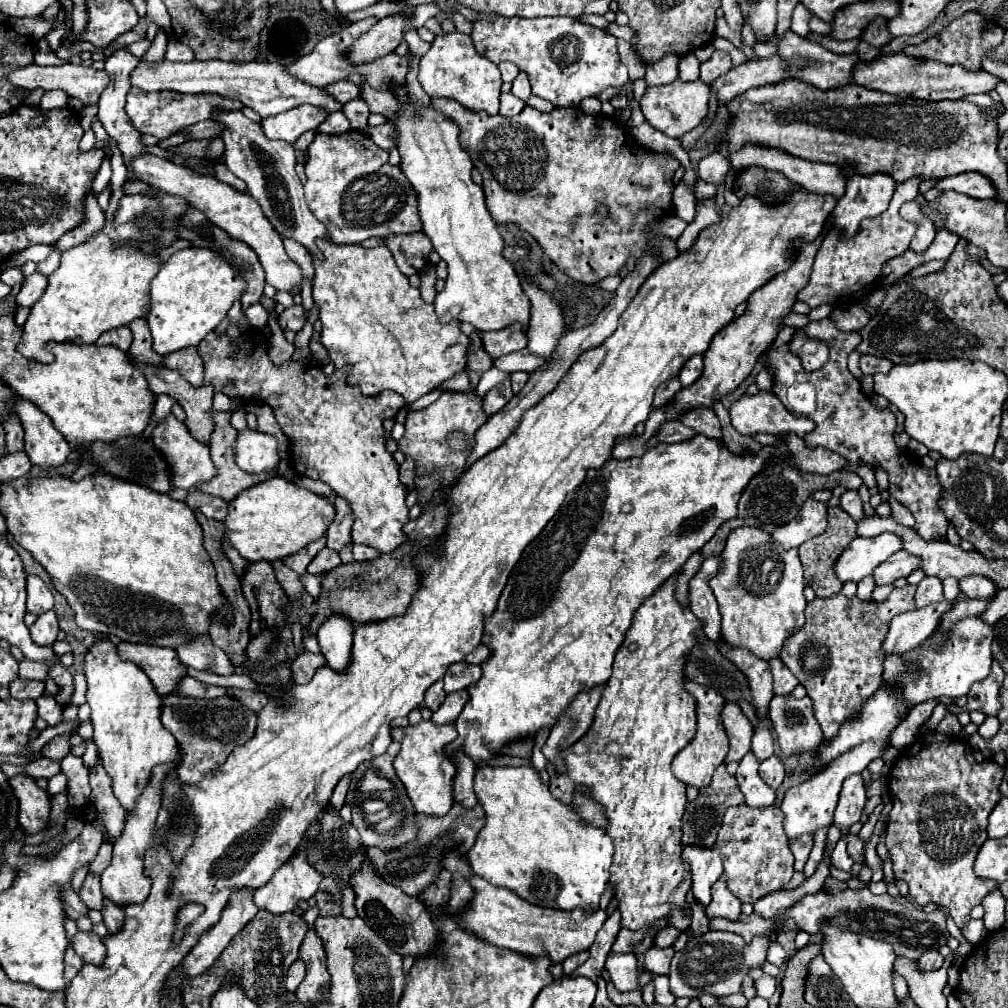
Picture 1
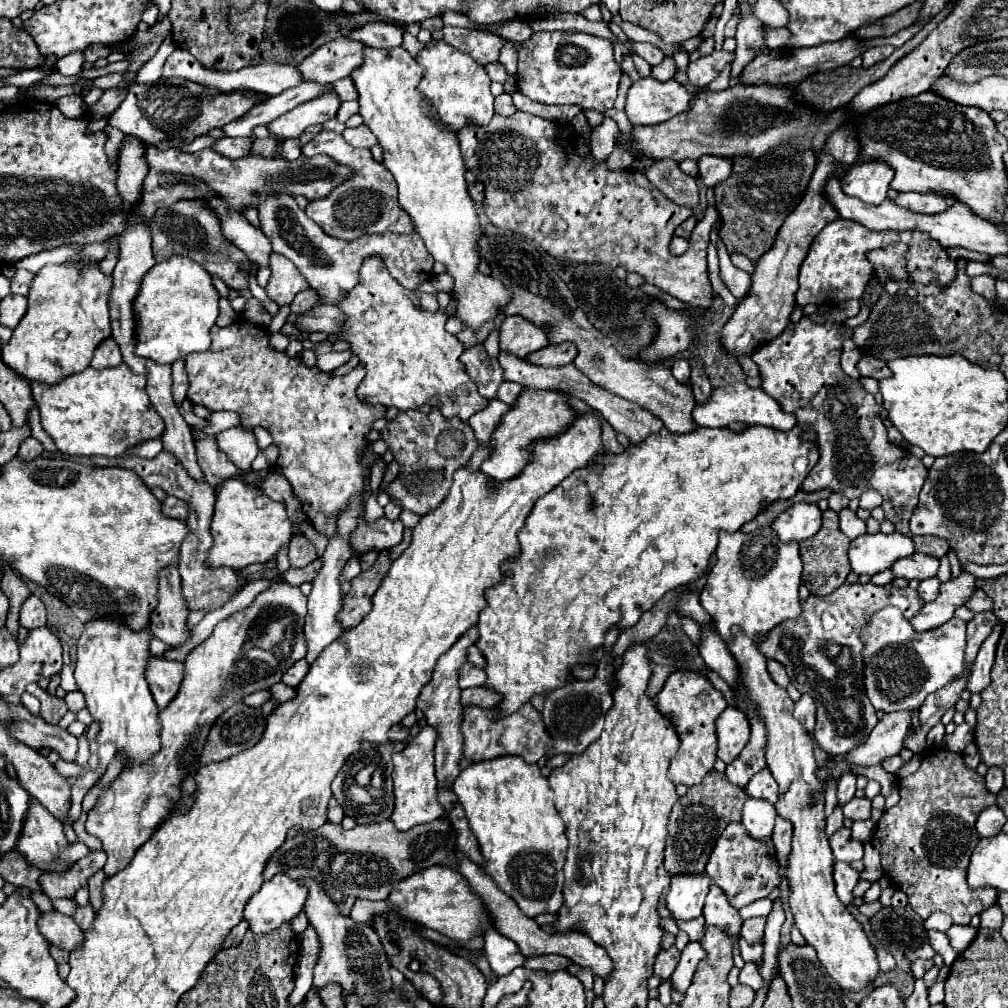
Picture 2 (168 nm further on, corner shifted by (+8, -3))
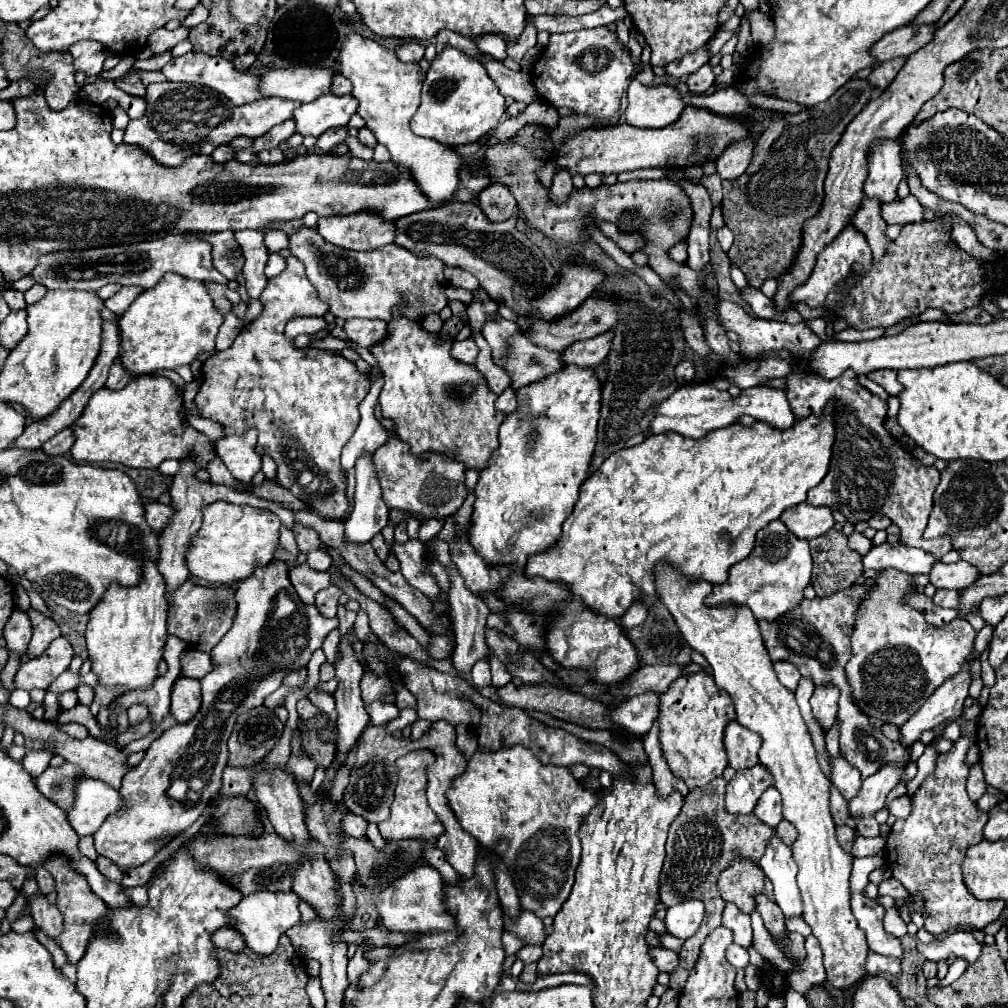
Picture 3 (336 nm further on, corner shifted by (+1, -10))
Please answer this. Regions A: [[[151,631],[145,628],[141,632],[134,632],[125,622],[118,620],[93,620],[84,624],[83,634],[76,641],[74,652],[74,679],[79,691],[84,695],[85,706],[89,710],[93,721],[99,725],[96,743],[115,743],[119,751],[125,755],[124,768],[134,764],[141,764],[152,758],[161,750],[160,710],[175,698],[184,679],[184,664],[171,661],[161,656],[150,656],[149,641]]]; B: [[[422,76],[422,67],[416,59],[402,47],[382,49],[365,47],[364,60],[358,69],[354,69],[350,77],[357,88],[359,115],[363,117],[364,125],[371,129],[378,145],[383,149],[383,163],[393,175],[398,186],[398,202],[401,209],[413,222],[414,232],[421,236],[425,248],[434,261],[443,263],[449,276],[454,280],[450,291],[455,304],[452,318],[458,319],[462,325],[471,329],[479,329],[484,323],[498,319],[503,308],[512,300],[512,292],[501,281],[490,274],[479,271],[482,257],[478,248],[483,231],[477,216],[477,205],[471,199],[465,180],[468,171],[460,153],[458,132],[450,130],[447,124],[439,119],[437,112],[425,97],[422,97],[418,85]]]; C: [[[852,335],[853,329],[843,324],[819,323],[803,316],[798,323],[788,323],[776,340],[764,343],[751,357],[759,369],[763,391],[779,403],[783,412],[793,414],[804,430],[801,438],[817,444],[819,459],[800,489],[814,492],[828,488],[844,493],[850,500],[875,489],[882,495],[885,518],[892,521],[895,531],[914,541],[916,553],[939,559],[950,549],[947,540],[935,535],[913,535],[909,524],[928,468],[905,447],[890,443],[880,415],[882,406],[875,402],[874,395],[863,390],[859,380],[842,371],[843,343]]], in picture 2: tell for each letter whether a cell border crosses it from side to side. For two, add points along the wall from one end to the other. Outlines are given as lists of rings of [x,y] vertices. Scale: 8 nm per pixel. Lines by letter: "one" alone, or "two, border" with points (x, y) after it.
A: two, border (149, 655), (144, 664), (144, 678), (155, 704), (160, 709)
B: one
C: one

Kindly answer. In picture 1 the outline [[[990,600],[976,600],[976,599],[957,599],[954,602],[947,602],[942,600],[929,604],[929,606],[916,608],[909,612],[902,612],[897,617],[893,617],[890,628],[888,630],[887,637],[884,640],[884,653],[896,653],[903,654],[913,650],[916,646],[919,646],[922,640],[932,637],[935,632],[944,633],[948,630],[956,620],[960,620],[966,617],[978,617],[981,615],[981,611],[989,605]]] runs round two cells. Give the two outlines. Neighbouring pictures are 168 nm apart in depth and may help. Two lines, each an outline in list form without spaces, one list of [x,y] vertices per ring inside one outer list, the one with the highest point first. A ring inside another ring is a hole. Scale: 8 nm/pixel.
[[[942,600],[929,606],[902,612],[893,617],[887,637],[884,640],[884,653],[903,654],[919,646],[922,640],[932,637],[938,631],[943,615],[955,606],[954,602]]]
[[[966,599],[955,601],[955,606],[949,613],[943,615],[943,619],[938,628],[938,633],[944,633],[948,630],[956,620],[960,620],[966,617],[978,617],[981,615],[981,611],[989,605],[990,600],[976,600]]]

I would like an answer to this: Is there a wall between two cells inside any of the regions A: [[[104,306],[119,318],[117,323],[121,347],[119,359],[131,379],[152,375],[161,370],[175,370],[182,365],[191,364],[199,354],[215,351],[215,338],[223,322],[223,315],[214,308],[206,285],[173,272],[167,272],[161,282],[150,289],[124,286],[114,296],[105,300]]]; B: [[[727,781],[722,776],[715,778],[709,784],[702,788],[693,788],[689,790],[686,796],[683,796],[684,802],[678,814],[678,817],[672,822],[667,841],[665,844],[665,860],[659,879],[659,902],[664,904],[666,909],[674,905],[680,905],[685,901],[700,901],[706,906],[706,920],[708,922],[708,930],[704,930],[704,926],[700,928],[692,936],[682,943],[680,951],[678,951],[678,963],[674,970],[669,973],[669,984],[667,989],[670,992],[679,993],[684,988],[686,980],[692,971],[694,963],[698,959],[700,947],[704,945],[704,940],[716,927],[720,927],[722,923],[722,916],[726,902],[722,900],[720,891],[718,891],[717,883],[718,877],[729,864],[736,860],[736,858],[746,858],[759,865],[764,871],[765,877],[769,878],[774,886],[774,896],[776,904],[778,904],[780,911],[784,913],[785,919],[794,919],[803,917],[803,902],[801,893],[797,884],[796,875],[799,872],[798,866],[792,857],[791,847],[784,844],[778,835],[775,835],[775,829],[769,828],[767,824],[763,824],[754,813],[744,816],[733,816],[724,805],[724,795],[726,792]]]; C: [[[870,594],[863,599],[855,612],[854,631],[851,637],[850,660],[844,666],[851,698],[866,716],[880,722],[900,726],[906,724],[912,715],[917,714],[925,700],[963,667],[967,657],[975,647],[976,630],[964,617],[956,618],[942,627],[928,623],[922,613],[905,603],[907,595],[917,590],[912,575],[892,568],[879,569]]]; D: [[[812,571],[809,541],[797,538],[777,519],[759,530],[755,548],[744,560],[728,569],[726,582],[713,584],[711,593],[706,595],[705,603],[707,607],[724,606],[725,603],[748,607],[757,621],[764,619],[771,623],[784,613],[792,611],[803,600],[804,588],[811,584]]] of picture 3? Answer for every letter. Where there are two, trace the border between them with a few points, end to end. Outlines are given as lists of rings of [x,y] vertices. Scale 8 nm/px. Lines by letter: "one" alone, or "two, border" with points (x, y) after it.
A: two, border (143, 289), (130, 303), (120, 317)
B: two, border (774, 834), (768, 840), (763, 855), (758, 860), (759, 864)
C: one
D: one

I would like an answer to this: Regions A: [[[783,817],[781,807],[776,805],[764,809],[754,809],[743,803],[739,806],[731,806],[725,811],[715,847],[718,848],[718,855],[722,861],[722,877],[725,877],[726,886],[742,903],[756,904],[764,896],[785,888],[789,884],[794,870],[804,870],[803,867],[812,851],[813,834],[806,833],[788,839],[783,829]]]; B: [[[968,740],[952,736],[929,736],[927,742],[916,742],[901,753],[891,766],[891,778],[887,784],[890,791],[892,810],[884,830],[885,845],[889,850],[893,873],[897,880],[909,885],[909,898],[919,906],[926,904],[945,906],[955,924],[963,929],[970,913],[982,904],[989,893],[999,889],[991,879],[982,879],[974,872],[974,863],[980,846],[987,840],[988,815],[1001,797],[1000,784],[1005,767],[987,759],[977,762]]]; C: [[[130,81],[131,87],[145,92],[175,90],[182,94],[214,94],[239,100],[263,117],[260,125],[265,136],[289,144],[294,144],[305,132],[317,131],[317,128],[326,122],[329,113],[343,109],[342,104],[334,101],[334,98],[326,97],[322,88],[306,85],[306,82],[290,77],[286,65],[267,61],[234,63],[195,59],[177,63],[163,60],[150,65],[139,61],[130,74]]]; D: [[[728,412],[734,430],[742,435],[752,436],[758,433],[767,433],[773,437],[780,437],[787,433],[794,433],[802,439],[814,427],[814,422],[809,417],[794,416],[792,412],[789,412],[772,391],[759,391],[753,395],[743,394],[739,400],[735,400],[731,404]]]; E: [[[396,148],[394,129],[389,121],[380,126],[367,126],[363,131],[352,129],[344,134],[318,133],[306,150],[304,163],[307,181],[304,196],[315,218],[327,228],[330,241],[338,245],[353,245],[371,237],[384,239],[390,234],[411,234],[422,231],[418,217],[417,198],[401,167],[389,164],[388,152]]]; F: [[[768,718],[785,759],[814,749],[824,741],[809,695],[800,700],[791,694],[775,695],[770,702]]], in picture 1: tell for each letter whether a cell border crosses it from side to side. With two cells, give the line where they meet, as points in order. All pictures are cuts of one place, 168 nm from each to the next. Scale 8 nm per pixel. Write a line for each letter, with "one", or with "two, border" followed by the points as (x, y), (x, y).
A: two, border (789, 839), (788, 845), (793, 856), (794, 869)
B: one
C: two, border (329, 112), (322, 107), (302, 103), (263, 119)
D: one
E: two, border (363, 131), (375, 142), (387, 153)
F: one

